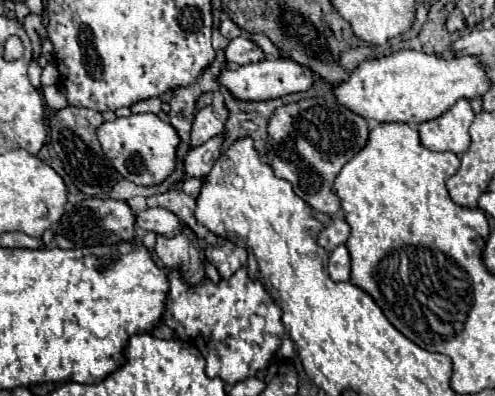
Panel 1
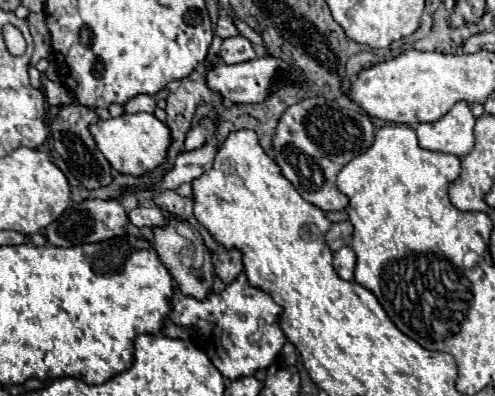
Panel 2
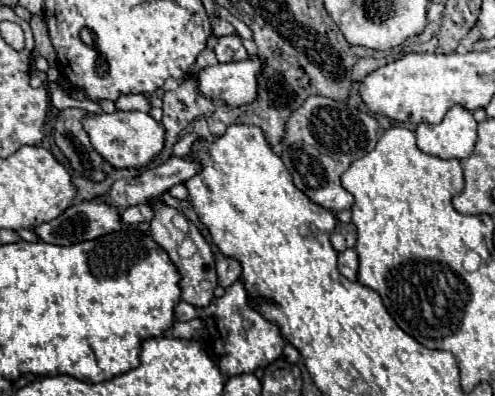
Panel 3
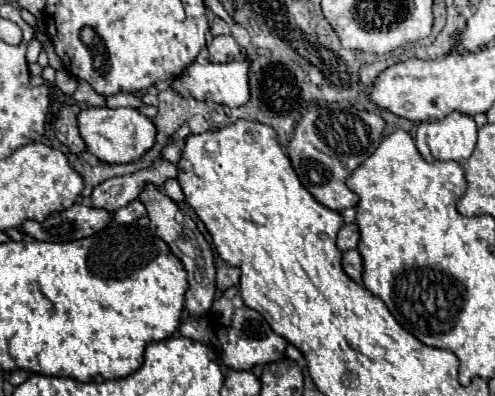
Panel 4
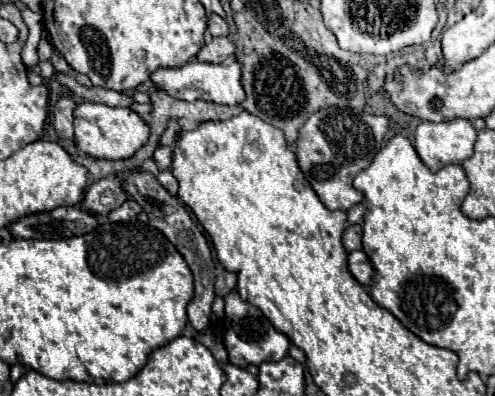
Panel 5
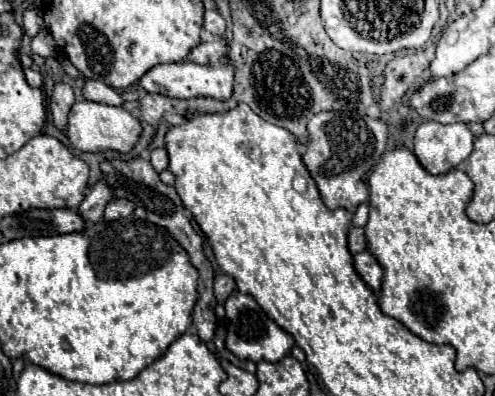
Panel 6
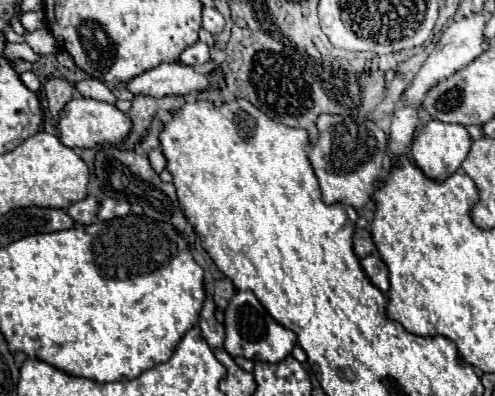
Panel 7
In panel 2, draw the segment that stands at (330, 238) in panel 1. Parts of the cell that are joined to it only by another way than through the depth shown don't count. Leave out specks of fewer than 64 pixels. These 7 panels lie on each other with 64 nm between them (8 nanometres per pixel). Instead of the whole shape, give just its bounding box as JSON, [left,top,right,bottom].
[324,220,354,252]

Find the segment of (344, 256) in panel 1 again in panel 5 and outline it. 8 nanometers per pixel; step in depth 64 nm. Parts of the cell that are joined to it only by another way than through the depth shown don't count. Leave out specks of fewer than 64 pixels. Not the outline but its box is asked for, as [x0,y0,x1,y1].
[348,250,372,288]

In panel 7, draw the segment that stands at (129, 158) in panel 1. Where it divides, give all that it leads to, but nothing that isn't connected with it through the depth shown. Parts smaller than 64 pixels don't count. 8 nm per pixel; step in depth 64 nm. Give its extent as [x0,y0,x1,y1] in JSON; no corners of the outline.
[60,98,132,148]

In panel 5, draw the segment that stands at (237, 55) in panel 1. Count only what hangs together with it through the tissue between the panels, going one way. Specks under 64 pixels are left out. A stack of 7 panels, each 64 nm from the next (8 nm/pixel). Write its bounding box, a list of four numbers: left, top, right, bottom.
[196,36,236,64]

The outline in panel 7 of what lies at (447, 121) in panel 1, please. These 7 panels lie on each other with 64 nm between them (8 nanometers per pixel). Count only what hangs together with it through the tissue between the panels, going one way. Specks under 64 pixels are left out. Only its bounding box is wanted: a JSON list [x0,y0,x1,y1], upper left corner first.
[412,120,472,180]

